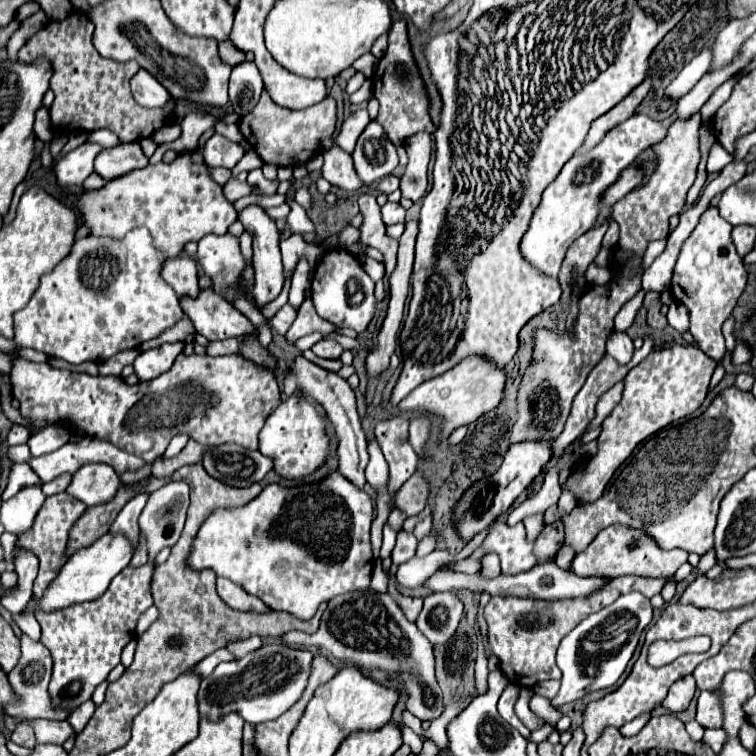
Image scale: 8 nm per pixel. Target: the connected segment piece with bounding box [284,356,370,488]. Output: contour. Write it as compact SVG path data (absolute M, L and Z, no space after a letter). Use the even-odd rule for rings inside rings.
M296 356L288 374L286 374L286 378L284 378L284 394L290 396L296 390L306 392L308 396L312 396L324 408L328 420L334 426L336 440L338 440L338 446L336 446L338 470L346 478L350 478L350 482L354 482L358 488L364 488L364 484L366 484L364 470L366 470L366 464L368 464L370 456L368 456L368 446L366 446L366 434L362 430L360 416L358 416L358 410L356 410L356 396L354 396L354 390L350 388L350 384L344 378L340 378L336 372L324 370L318 364L306 360L304 356Z

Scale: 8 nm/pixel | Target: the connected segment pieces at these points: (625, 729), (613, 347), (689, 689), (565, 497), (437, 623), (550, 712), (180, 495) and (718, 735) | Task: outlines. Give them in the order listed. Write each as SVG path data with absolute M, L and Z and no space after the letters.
M644 714L642 718L638 718L638 720L632 720L632 722L628 722L628 724L624 724L622 728L620 728L620 732L624 734L624 736L634 736L634 734L638 734L640 732L640 728L644 726L644 722L650 718L650 714Z
M626 332L610 334L610 338L606 342L606 354L610 354L620 366L626 366L632 360L632 354L634 354L632 338Z
M684 676L684 678L680 678L678 682L672 684L668 696L664 698L664 702L660 706L670 710L670 712L686 710L694 692L696 692L696 680L692 676Z
M563 491L557 506L561 517L569 514L577 506L576 498L573 492Z
M432 592L424 598L424 608L416 620L416 626L432 646L442 646L454 636L462 614L464 604L456 594Z
M538 694L532 696L532 700L530 700L530 710L536 712L540 718L544 718L544 720L546 720L548 724L552 724L552 726L562 718L562 712L556 710L548 698L538 696Z
M174 480L150 494L140 516L140 530L144 532L148 546L148 562L154 562L164 546L174 546L178 542L190 504L188 492L190 486L186 482Z
M706 728L702 740L718 754L718 750L722 748L722 742L726 742L726 734L722 728Z

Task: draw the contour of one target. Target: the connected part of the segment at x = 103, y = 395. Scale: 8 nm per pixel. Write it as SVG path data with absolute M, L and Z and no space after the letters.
M184 352L178 354L176 362L168 372L162 376L140 382L130 386L124 382L122 376L90 376L90 374L74 374L68 370L56 370L48 364L34 364L18 358L12 368L12 394L20 402L20 414L24 420L30 422L32 434L46 426L54 426L62 420L74 430L82 430L86 436L102 438L118 446L128 454L136 454L144 462L154 462L160 458L176 434L188 434L200 444L218 446L224 442L240 444L248 450L258 450L258 432L262 430L266 418L278 408L280 404L280 388L276 384L274 372L270 368L258 366L254 362L246 362L246 358L234 356L220 356L220 358L206 358L206 356L186 356Z

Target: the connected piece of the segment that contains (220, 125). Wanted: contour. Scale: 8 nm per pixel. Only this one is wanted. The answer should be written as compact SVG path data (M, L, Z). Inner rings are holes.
M221 119L216 123L215 132L228 137L233 142L239 142L244 138L240 132L238 123L226 124Z

